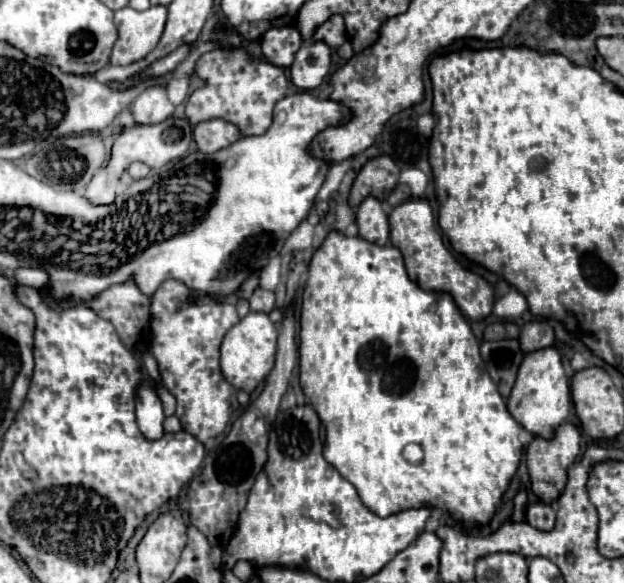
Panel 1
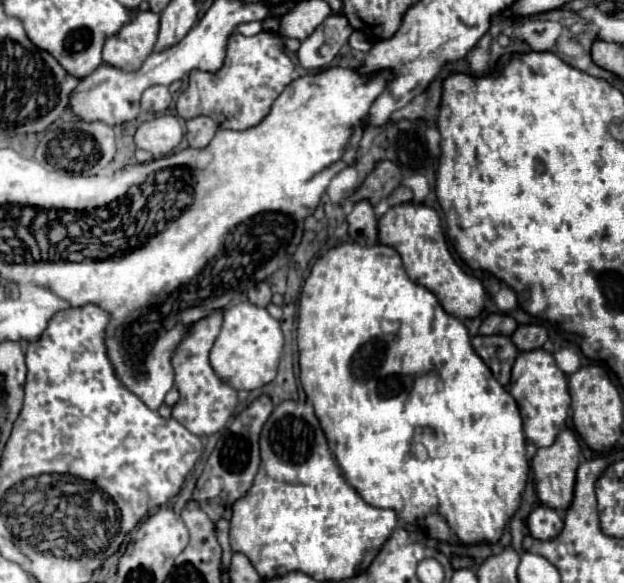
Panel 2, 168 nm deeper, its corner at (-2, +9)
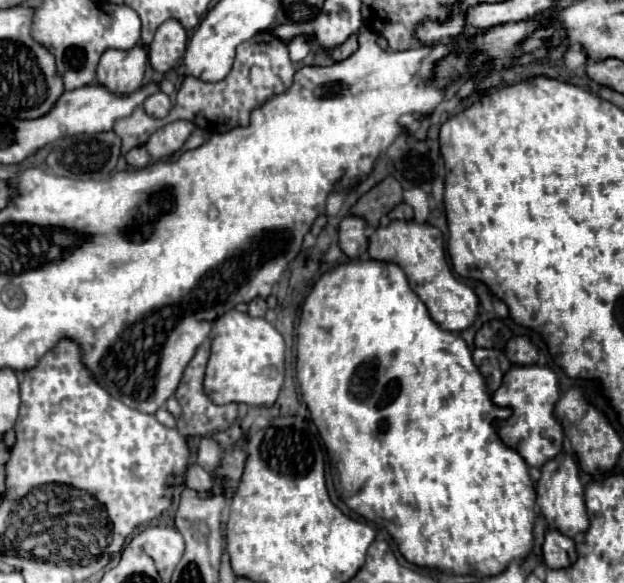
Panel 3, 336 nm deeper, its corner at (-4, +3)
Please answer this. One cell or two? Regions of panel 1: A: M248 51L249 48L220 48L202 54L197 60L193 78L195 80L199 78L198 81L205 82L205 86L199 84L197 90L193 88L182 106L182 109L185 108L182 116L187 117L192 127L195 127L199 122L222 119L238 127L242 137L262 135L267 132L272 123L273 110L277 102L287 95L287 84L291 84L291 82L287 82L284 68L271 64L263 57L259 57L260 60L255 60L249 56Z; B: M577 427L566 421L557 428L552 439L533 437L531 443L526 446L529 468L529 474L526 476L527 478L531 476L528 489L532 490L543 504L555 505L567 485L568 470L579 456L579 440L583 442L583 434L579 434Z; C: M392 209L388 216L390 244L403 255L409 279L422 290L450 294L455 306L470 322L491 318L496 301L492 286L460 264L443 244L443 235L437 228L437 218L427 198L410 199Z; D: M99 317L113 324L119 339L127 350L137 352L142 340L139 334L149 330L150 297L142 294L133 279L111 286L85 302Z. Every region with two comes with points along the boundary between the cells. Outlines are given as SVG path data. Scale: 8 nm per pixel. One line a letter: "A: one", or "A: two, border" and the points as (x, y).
A: one
B: one
C: one
D: one

